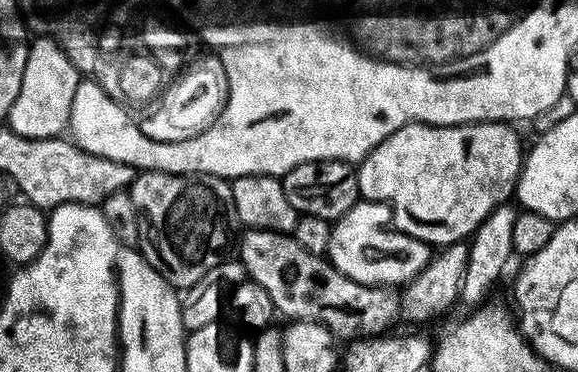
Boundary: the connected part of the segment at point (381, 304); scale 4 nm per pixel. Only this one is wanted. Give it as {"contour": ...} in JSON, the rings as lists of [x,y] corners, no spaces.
{"contour":[[[245,229],[239,237],[239,260],[243,263],[248,280],[259,283],[267,295],[271,295],[271,303],[278,314],[293,321],[314,321],[333,332],[334,338],[364,339],[384,334],[393,320],[401,317],[401,299],[396,288],[387,285],[364,285],[355,283],[355,279],[347,279],[324,256],[317,256],[304,250],[296,239],[287,233],[263,231],[262,229]]]}

